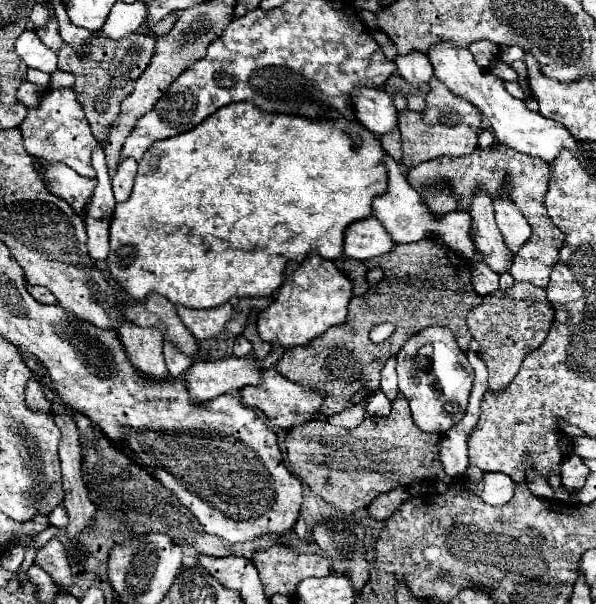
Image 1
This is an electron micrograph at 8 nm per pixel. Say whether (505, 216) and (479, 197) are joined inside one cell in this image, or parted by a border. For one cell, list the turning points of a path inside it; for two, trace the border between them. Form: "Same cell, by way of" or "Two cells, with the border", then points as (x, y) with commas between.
Two cells, with the border (493, 199), (496, 224), (500, 229), (500, 234), (502, 234), (502, 238), (504, 239), (506, 246), (510, 249), (510, 252), (512, 252), (513, 257)

